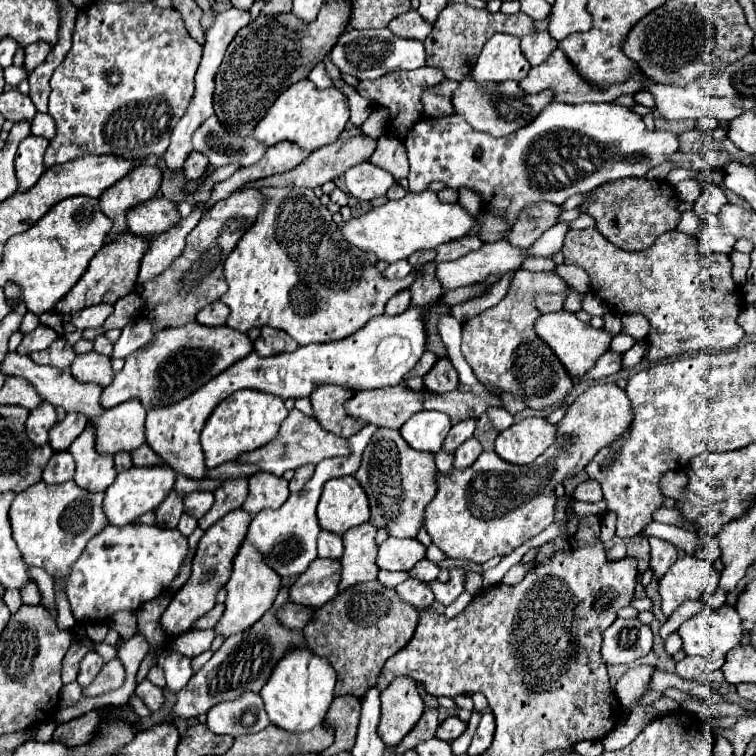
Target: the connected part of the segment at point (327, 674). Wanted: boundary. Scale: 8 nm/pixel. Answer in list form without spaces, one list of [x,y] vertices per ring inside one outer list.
[[[288,650],[286,656],[276,664],[260,696],[264,698],[268,718],[274,726],[286,732],[300,734],[324,722],[326,712],[334,698],[334,684],[336,672],[330,666],[330,662],[318,658],[316,654],[312,654],[312,650]]]

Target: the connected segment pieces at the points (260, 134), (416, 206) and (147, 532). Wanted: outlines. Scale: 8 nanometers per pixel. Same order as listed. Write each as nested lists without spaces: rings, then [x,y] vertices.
[[[300,80],[278,96],[278,100],[270,106],[268,114],[258,122],[254,136],[266,146],[274,146],[280,140],[290,140],[296,142],[302,150],[314,152],[316,148],[332,144],[344,130],[348,118],[350,108],[344,92],[340,92],[338,88],[318,90],[310,80]]]
[[[430,190],[422,194],[406,194],[402,200],[386,202],[380,208],[372,208],[360,218],[352,218],[342,226],[344,238],[364,252],[374,252],[378,260],[396,262],[408,258],[418,250],[434,250],[444,242],[452,242],[470,234],[476,218],[468,214],[460,204],[444,204]]]
[[[128,524],[106,526],[84,548],[64,578],[64,594],[78,622],[108,622],[118,610],[136,610],[164,592],[176,578],[188,540],[170,528]]]

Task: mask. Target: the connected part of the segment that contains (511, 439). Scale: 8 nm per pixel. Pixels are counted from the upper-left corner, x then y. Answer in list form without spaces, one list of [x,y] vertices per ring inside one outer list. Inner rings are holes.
[[[524,418],[508,430],[500,432],[494,452],[510,464],[532,464],[556,438],[556,426],[546,418]]]

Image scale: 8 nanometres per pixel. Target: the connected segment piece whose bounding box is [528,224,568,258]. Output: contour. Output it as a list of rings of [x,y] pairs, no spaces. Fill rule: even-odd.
[[[556,224],[556,226],[552,226],[550,230],[546,230],[546,232],[528,248],[528,258],[552,256],[552,254],[560,252],[566,232],[568,232],[568,224]]]

